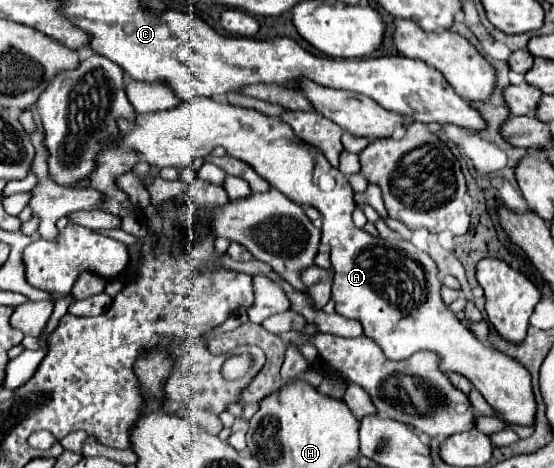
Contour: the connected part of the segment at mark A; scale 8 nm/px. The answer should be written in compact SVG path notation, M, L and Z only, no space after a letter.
M193 98L189 102L181 102L179 106L157 112L157 114L137 114L133 122L121 122L121 130L125 130L125 142L117 146L117 150L101 150L101 162L97 162L97 170L93 170L93 186L95 190L101 190L105 198L105 212L115 216L127 216L133 206L127 200L127 196L115 186L115 178L127 170L131 170L139 162L149 162L151 166L159 168L177 168L183 170L191 164L195 158L205 158L211 154L215 146L225 146L227 154L233 158L241 158L243 162L251 164L259 176L263 176L273 188L281 190L285 196L289 196L297 204L311 204L315 206L323 216L323 242L331 246L331 266L335 270L333 278L333 300L335 310L339 314L345 314L347 318L357 318L363 324L365 336L373 338L387 358L391 360L403 360L409 358L417 350L433 350L441 356L441 370L443 372L459 372L471 380L471 384L481 392L481 396L501 412L501 420L509 424L521 424L521 426L533 426L533 414L537 414L537 402L531 388L529 370L521 366L521 362L513 362L507 354L501 354L499 350L483 344L477 340L477 336L457 320L457 316L447 308L447 304L441 300L441 280L439 270L433 258L429 258L427 252L415 248L407 240L383 240L367 234L365 230L357 228L351 220L351 212L355 208L353 202L353 188L349 186L349 180L345 174L341 174L339 168L329 166L327 158L317 150L315 146L309 146L307 142L301 142L293 130L281 122L279 118L263 116L257 110L239 108L231 104L221 104L211 98Z

